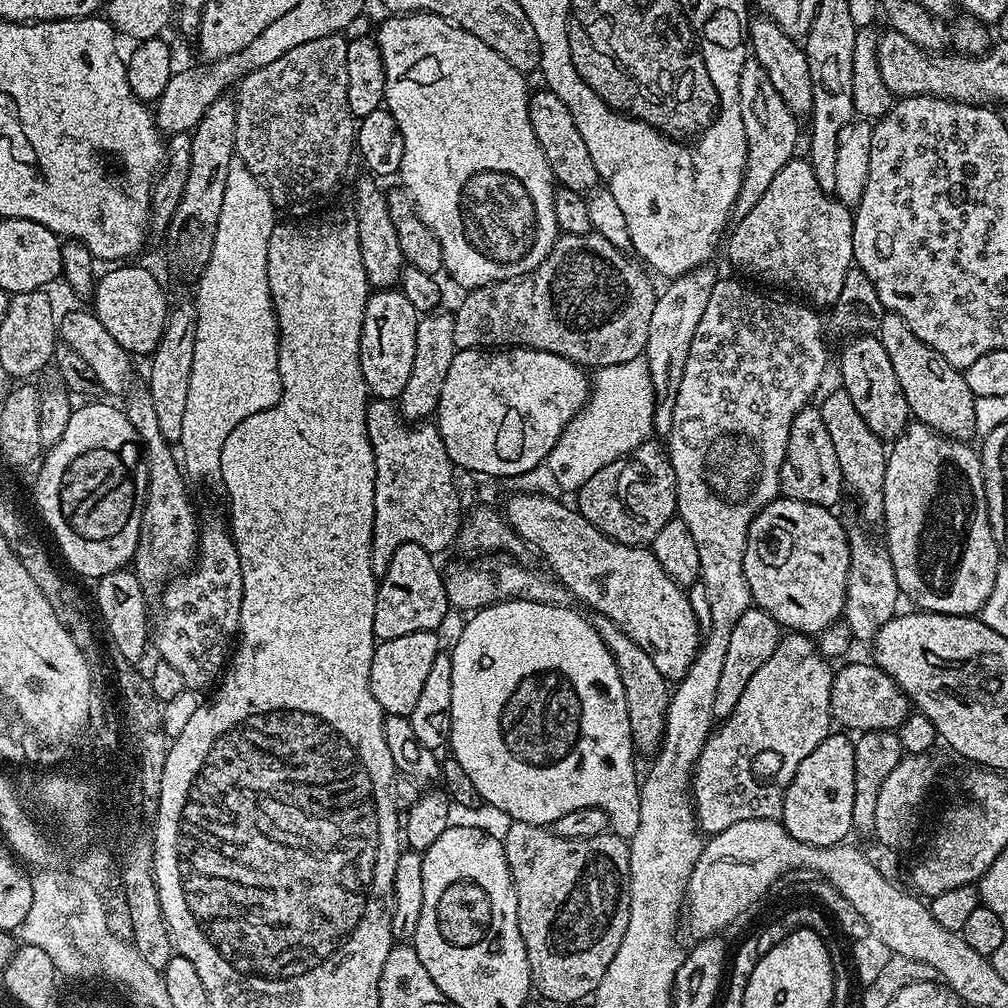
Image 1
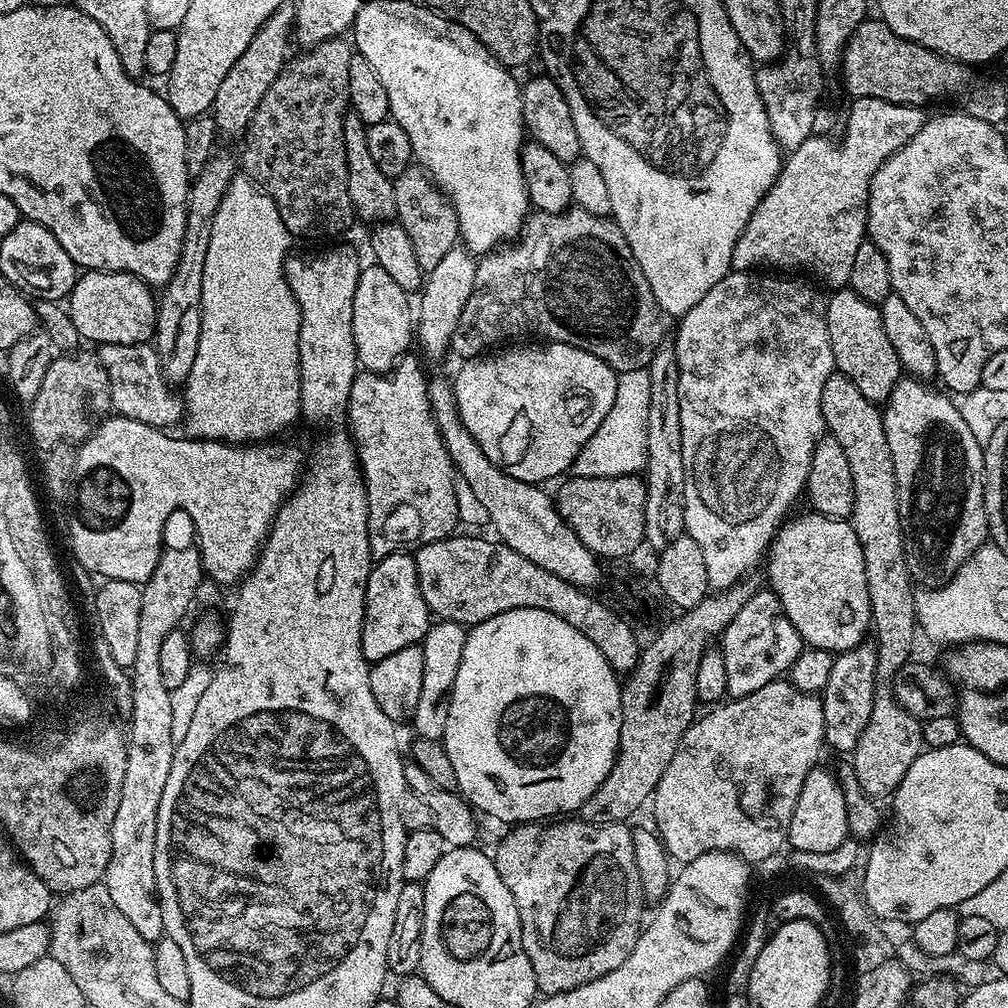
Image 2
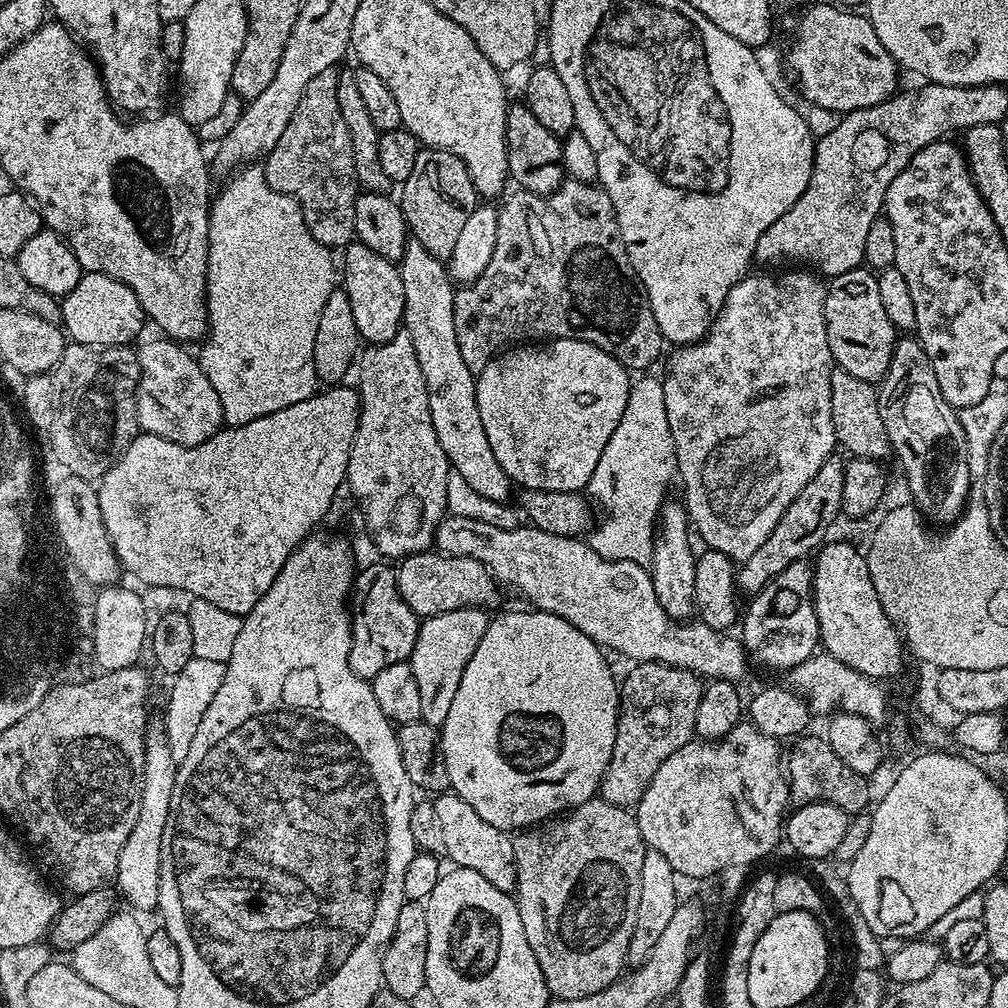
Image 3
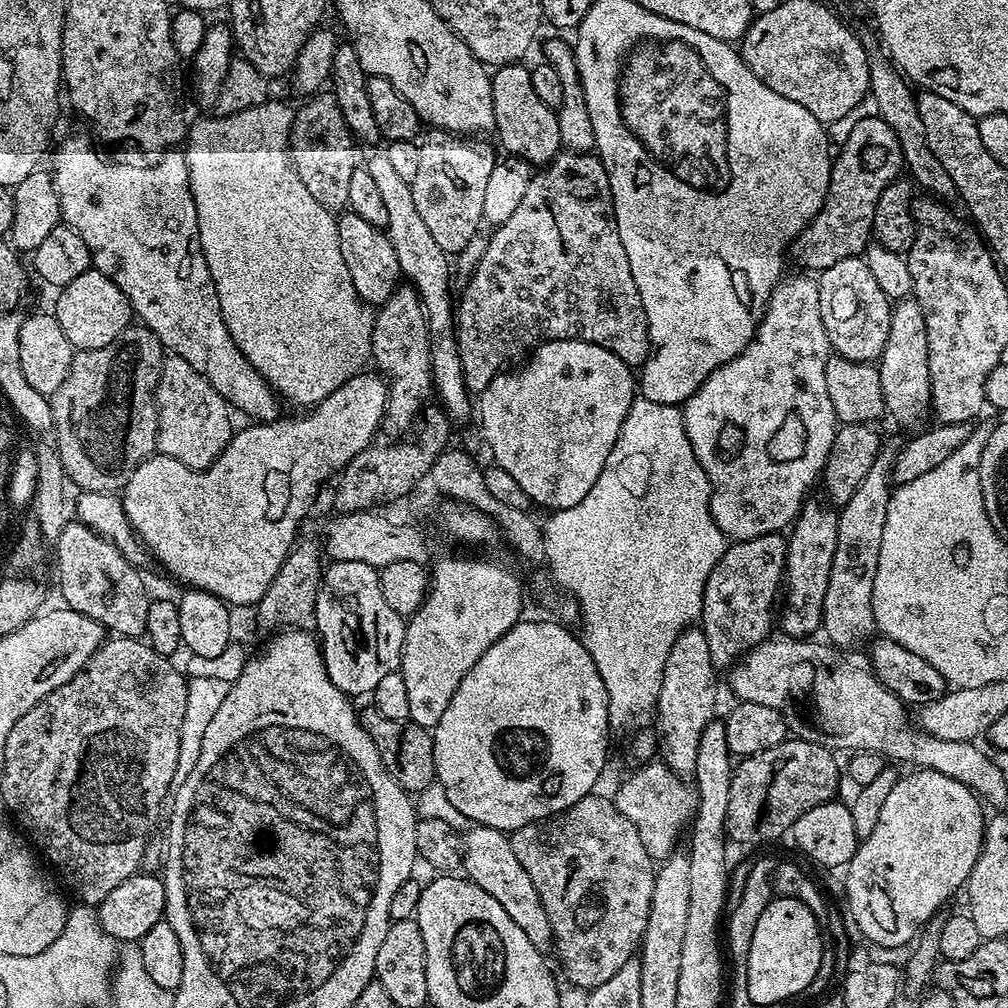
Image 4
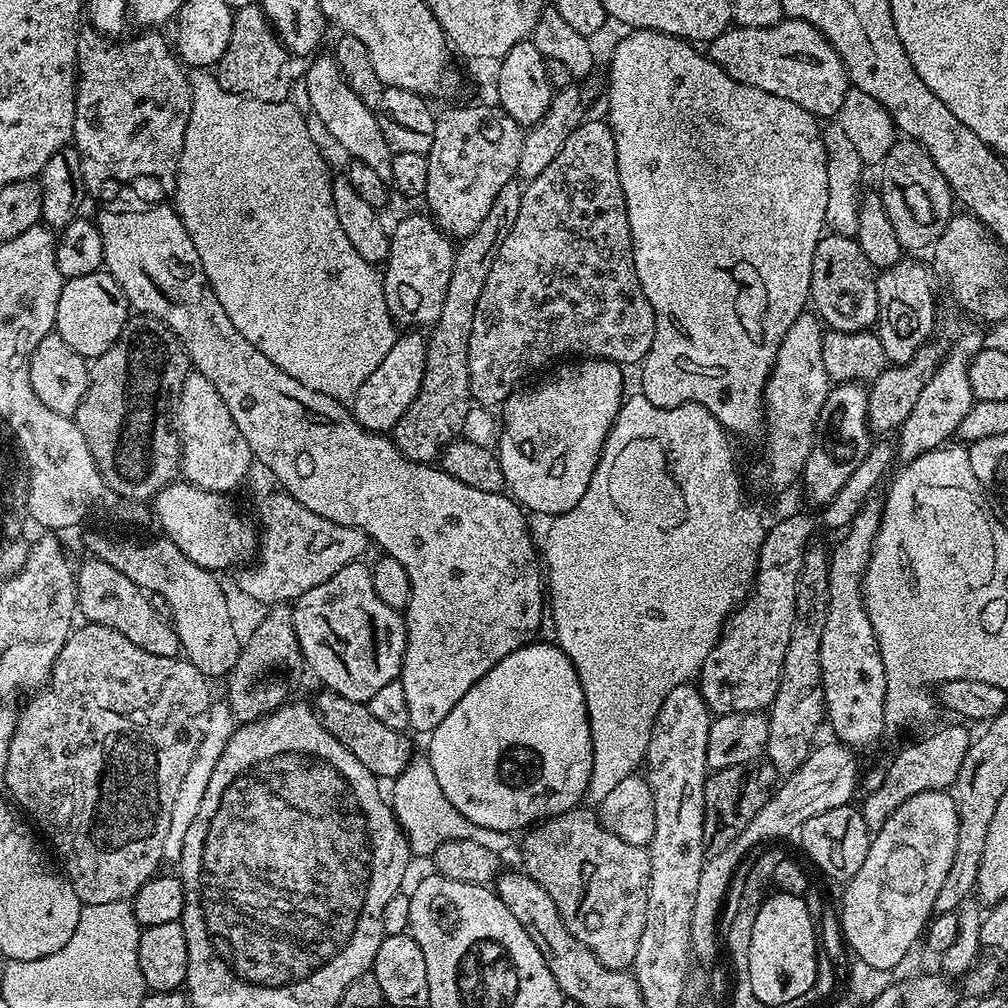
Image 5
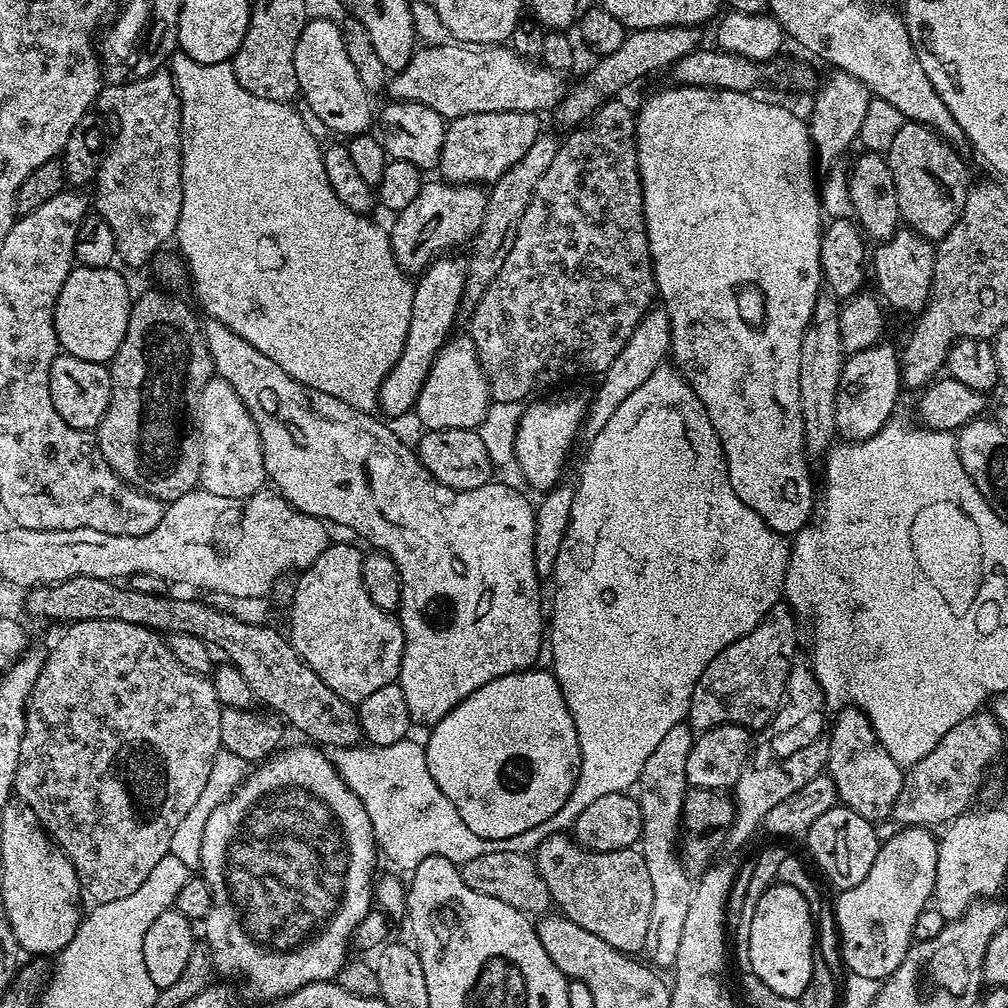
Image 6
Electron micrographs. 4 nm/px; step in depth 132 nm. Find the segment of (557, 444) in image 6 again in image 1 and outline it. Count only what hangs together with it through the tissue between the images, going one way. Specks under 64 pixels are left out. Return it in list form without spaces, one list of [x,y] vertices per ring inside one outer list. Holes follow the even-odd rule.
[[[461,348],[454,354],[454,362],[450,362],[450,370],[446,374],[446,383],[442,385],[442,398],[436,407],[434,423],[442,442],[446,446],[446,454],[452,459],[453,465],[464,467],[466,470],[479,474],[481,477],[492,475],[495,478],[502,476],[524,476],[532,472],[536,467],[547,461],[550,450],[558,442],[562,430],[571,422],[573,416],[580,413],[584,403],[588,400],[590,380],[585,369],[572,360],[562,358],[558,354],[550,354],[546,350],[534,350],[533,348],[509,348],[507,350],[485,350],[482,348]]]

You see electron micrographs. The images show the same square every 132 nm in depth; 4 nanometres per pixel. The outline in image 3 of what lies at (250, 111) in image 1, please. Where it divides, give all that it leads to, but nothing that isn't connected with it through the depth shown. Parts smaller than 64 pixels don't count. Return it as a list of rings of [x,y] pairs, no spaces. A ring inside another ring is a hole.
[[[336,68],[322,70],[322,74],[306,86],[306,94],[302,94],[294,118],[290,118],[290,126],[282,130],[282,138],[278,138],[274,150],[262,160],[268,185],[298,202],[310,234],[329,250],[347,248],[356,234],[354,202],[358,185],[350,134],[346,122],[342,122],[342,113],[338,111],[339,77]]]

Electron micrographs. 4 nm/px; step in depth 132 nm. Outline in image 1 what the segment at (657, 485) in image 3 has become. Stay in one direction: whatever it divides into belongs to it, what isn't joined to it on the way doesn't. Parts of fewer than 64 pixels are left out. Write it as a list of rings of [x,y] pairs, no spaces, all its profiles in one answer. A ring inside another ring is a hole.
[[[647,359],[618,362],[618,366],[595,369],[588,400],[580,413],[572,417],[566,430],[562,430],[546,461],[546,469],[556,479],[557,486],[575,494],[583,484],[590,482],[590,478],[594,478],[594,474],[598,474],[598,470],[602,470],[602,466],[610,466],[610,462],[630,454],[639,444],[645,443],[653,435],[655,409],[656,390]]]

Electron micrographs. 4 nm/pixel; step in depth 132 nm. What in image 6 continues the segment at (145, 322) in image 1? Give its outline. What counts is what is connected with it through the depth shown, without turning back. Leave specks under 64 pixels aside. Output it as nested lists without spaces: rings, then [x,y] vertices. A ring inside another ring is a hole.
[[[83,266],[73,267],[72,272],[66,278],[62,290],[56,299],[54,310],[54,326],[56,327],[56,338],[59,347],[67,355],[74,358],[86,358],[86,362],[98,362],[108,364],[115,356],[122,338],[126,334],[126,326],[130,318],[133,297],[128,296],[128,284],[120,272],[115,272],[115,267],[107,268],[85,268]]]

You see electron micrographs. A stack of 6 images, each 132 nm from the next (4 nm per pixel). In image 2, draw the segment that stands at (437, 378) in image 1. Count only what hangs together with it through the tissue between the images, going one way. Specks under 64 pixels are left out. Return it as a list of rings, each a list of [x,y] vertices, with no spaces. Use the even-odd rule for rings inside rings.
[[[457,246],[450,250],[426,274],[426,279],[418,299],[418,315],[414,320],[414,336],[418,341],[419,351],[425,357],[432,360],[440,360],[452,347],[454,338],[454,326],[458,326],[458,318],[462,318],[462,310],[466,307],[466,302],[470,302],[470,294],[474,290],[474,274],[476,273],[477,257],[463,246]]]

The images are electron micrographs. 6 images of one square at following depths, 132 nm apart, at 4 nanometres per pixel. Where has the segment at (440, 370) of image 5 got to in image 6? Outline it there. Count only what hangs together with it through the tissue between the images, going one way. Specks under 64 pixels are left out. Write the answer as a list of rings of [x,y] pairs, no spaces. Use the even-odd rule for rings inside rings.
[[[542,134],[536,139],[534,146],[530,146],[530,150],[526,150],[526,154],[522,154],[522,158],[518,158],[518,162],[514,162],[514,166],[510,166],[506,174],[502,174],[502,178],[498,178],[490,185],[486,218],[482,218],[480,231],[476,233],[474,243],[471,245],[472,256],[467,257],[468,281],[464,287],[462,305],[465,313],[471,314],[474,311],[482,294],[490,286],[490,282],[494,282],[498,270],[502,270],[502,262],[510,246],[514,246],[514,238],[518,234],[522,214],[526,214],[526,206],[530,206],[530,198],[534,198],[534,190],[538,190],[538,182],[542,179],[542,174],[550,170],[550,162],[554,162],[557,147],[558,140],[548,134]]]

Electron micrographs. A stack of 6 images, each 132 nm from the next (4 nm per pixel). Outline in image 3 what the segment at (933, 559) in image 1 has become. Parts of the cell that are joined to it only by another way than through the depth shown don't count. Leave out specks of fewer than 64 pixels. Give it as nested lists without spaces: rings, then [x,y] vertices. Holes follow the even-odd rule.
[[[915,338],[897,339],[892,361],[890,362],[890,370],[886,370],[883,380],[878,385],[878,414],[882,414],[882,426],[886,426],[886,434],[892,443],[895,459],[900,459],[900,464],[904,467],[904,476],[908,479],[908,492],[912,495],[910,500],[916,511],[920,513],[925,521],[931,522],[933,520],[934,523],[940,524],[939,526],[955,524],[956,519],[964,513],[964,506],[968,503],[968,492],[972,489],[972,479],[968,473],[968,463],[966,462],[966,434],[962,430],[962,422],[957,409],[951,408],[946,402],[946,398],[942,398],[940,387],[938,386],[938,378],[934,378],[932,363],[929,362],[926,350],[920,345],[919,340]]]

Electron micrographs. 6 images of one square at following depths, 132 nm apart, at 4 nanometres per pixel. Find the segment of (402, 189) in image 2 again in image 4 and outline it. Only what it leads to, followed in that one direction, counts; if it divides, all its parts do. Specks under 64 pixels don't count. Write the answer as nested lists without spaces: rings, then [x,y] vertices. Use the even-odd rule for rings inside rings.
[[[439,130],[429,133],[420,144],[422,159],[418,165],[418,175],[411,184],[414,207],[418,209],[422,222],[426,222],[438,246],[442,246],[444,252],[458,254],[467,246],[470,238],[478,235],[484,224],[482,205],[498,152],[484,138],[465,138],[454,132]]]

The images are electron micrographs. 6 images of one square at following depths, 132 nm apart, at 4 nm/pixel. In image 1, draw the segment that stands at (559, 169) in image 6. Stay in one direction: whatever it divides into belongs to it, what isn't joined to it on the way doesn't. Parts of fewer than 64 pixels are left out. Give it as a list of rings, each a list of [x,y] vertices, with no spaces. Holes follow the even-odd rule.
[[[597,232],[557,235],[550,254],[530,274],[474,288],[465,295],[452,317],[457,349],[546,350],[588,370],[641,359],[658,288],[635,259],[624,255],[628,254]]]

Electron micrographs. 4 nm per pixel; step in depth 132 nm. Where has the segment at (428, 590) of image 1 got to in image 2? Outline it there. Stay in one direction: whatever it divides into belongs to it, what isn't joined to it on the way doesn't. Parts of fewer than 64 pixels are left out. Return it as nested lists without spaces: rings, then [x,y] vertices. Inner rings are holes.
[[[407,551],[395,552],[389,556],[379,557],[372,565],[372,573],[366,582],[366,598],[364,599],[364,621],[362,622],[362,654],[364,659],[375,662],[389,657],[398,650],[406,650],[406,646],[420,644],[430,627],[430,613],[426,606],[426,598],[422,598],[422,590],[418,584],[416,557]]]

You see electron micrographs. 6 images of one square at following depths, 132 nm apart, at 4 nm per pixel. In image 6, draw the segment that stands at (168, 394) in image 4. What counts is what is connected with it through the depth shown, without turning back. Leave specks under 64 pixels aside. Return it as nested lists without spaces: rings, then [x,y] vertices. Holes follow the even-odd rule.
[[[213,375],[212,380],[206,382],[200,395],[198,423],[200,425],[200,445],[202,446],[199,487],[210,494],[222,494],[222,498],[246,498],[261,491],[266,484],[262,438],[250,410],[246,410],[242,398],[238,398],[238,390],[234,390],[230,382],[226,382],[218,375]]]

